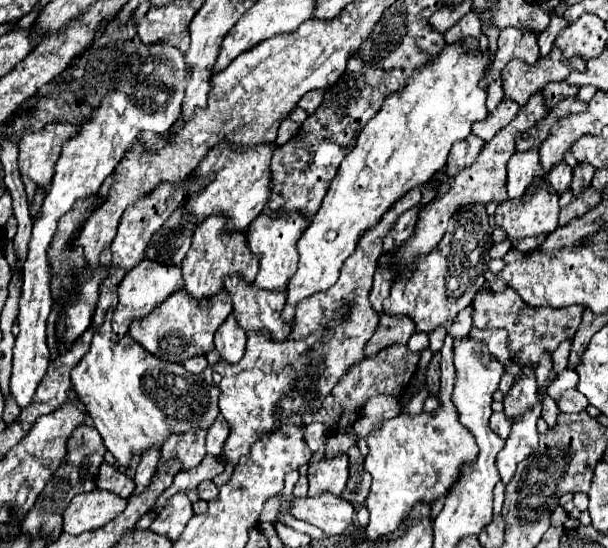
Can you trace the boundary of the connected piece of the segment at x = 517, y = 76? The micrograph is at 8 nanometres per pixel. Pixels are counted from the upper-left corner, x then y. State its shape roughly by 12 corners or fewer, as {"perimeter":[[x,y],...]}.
{"perimeter":[[555,47],[535,65],[509,61],[501,73],[505,99],[523,107],[547,83],[565,81],[579,57]]}

